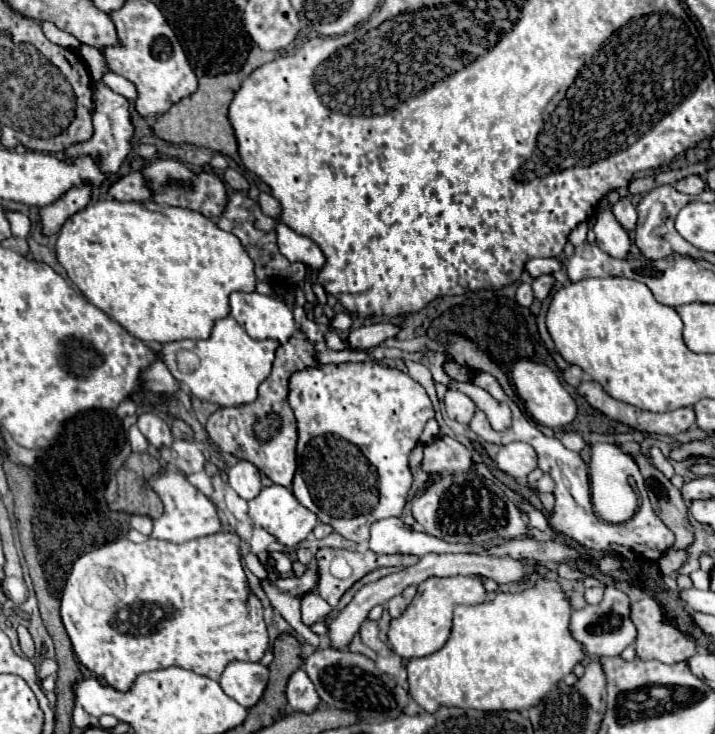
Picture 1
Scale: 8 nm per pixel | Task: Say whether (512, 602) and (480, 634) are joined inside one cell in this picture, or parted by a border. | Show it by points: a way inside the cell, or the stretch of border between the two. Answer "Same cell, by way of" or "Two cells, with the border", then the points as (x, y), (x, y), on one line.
Same cell, by way of (501, 609), (485, 634)

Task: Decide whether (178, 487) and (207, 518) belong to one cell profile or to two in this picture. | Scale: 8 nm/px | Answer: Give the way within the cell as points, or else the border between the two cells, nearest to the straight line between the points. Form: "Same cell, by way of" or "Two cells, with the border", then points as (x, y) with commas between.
Same cell, by way of (193, 504)

